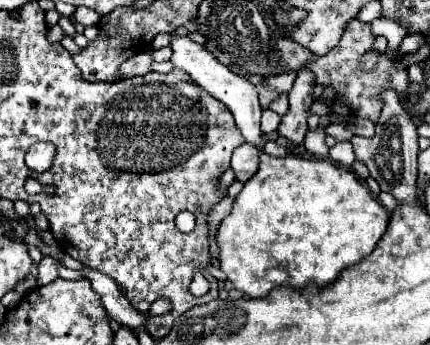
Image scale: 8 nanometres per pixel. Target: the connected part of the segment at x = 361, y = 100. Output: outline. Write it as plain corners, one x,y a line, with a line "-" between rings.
357,18
352,19
345,28
345,32
333,50
327,52
325,56
315,56
311,52
307,52
301,44
293,42
293,40
277,40
275,48
279,52
279,64
283,64
283,70
299,70
303,66
307,66
309,70
315,72
317,84
329,84
337,90
337,98
345,100
351,108
355,116
367,118
371,122
377,122
379,112
381,112
381,90
383,88
395,88
399,92
399,96
407,96
407,86
409,86
409,78
407,78
407,70
397,66
397,60
389,54
381,54
379,56
379,64
377,70
373,72
361,72
357,68
359,58
367,52
367,50
375,50
373,46
375,36
371,34
371,26
365,22
359,22

